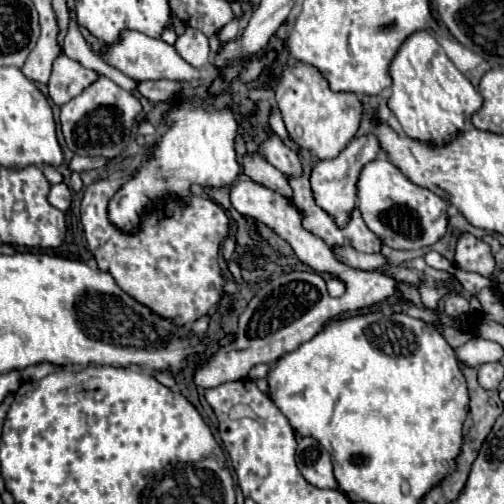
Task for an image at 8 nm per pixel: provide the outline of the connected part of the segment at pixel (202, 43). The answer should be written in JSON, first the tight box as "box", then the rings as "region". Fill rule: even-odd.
{"box":[174,28,214,70],"region":[[[186,28],[184,34],[178,36],[174,44],[176,52],[194,68],[204,68],[204,70],[214,70],[212,60],[210,60],[210,48],[208,48],[208,38],[200,34],[200,30]]]}

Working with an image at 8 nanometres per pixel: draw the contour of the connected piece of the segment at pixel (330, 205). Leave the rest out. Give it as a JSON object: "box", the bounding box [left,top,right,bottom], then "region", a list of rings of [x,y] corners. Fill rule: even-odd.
{"box":[310,136,380,228],"region":[[[364,136],[364,138],[356,138],[352,140],[338,158],[334,160],[322,160],[314,166],[312,174],[310,174],[310,186],[312,186],[312,196],[314,202],[334,218],[338,228],[344,228],[350,222],[350,214],[356,206],[356,178],[362,170],[364,164],[368,164],[370,160],[376,158],[376,154],[380,154],[380,144],[376,142],[376,136]]]}

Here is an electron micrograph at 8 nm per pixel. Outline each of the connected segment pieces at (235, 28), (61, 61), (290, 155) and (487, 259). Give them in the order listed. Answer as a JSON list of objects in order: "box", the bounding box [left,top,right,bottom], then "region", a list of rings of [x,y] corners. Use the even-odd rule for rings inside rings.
[{"box":[220,18,240,44],"region":[[[234,18],[232,22],[228,22],[226,26],[224,26],[224,30],[220,32],[220,44],[224,44],[224,42],[228,42],[228,40],[232,40],[232,38],[236,38],[236,34],[240,32],[240,20],[238,18]]]},{"box":[48,54,98,106],"region":[[[60,54],[56,58],[52,76],[48,82],[48,94],[56,106],[62,106],[76,98],[84,88],[94,84],[98,78],[98,72],[84,68],[80,62],[70,60],[66,54]]]},{"box":[262,134,302,176],"region":[[[272,134],[264,146],[262,146],[262,152],[264,152],[264,158],[276,166],[280,172],[284,172],[286,176],[300,176],[302,174],[302,160],[298,158],[296,152],[292,152],[288,146],[284,146],[284,142]]]},{"box":[454,232,496,278],"region":[[[462,232],[456,242],[454,264],[466,272],[476,272],[486,278],[490,278],[496,270],[496,262],[494,262],[490,244],[486,244],[484,240],[480,240],[468,232]]]}]

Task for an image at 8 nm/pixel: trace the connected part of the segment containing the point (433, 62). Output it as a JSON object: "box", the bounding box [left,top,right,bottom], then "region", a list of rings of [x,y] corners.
{"box":[388,30,482,144],"region":[[[418,30],[404,40],[394,60],[390,62],[388,72],[392,78],[388,108],[410,138],[432,144],[448,142],[464,128],[466,122],[470,122],[470,116],[482,106],[482,98],[476,88],[450,62],[438,40],[426,30]]]}

